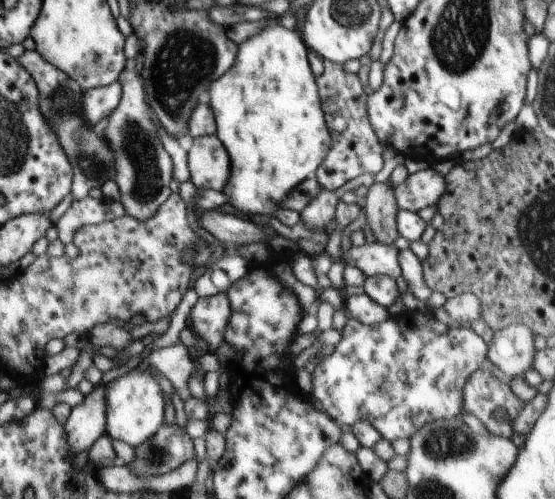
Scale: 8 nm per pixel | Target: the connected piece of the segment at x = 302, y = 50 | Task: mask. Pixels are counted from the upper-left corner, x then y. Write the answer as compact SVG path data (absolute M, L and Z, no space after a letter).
M278 21L277 24L266 27L260 34L241 43L239 45L234 67L232 67L224 77L220 77L216 83L212 83L209 87L208 103L212 108L215 122L217 123L216 135L227 149L230 159L232 159L232 173L230 173L230 177L228 178L227 184L224 186L223 192L226 194L230 205L232 205L234 209L240 209L240 213L244 213L244 215L248 215L248 217L252 217L252 215L274 216L274 211L279 208L278 203L280 203L282 199L286 199L288 193L290 193L294 187L300 185L304 180L314 177L316 170L322 165L329 149L333 145L331 135L329 134L325 122L317 81L315 80L315 75L311 70L307 58L308 52L309 49L303 42L302 37L298 36L294 29L288 30L284 28L280 24L280 21Z

